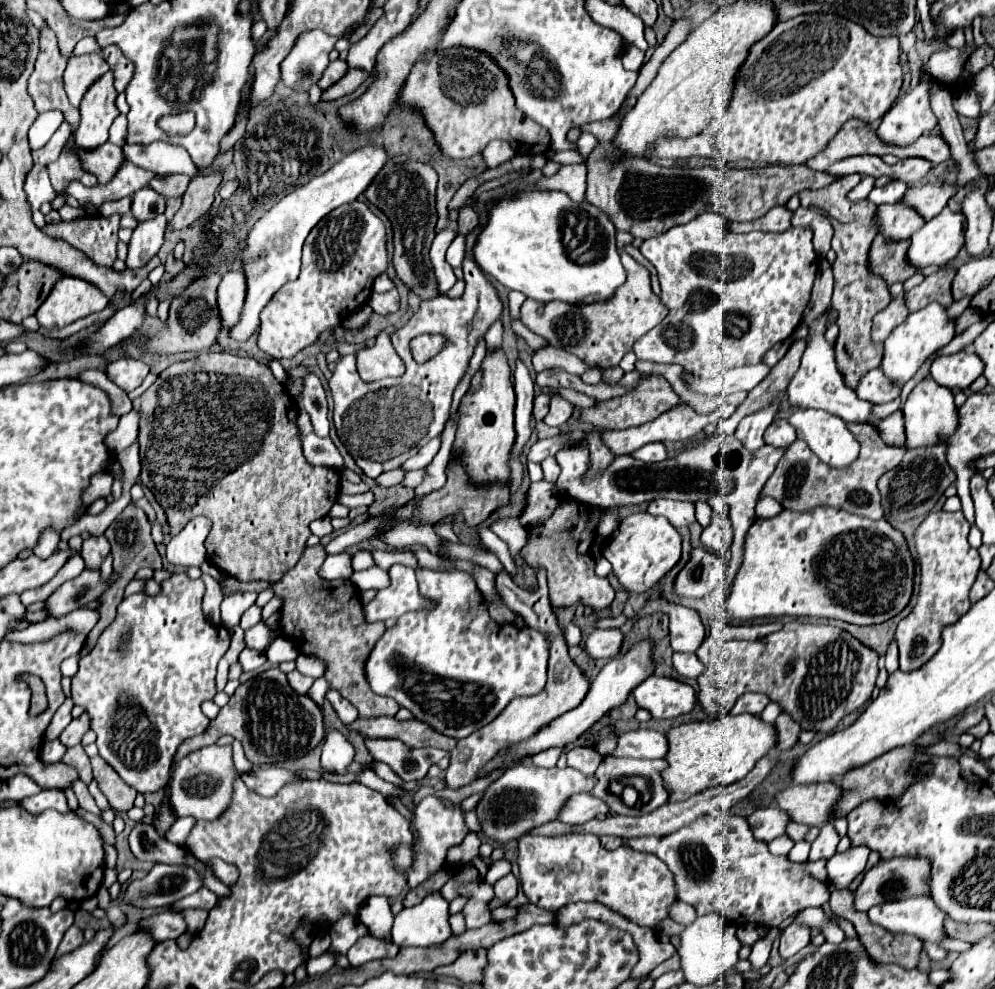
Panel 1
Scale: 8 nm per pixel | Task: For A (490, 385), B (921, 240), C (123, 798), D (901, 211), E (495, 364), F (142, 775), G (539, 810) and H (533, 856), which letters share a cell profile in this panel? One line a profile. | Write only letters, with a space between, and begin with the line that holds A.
A E
B
C
D
F
G
H

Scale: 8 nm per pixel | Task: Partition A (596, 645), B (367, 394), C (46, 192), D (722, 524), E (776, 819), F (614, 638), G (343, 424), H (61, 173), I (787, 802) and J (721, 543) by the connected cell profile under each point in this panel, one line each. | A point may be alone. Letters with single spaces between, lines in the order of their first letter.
A F
B G
C
D J
E
H
I

